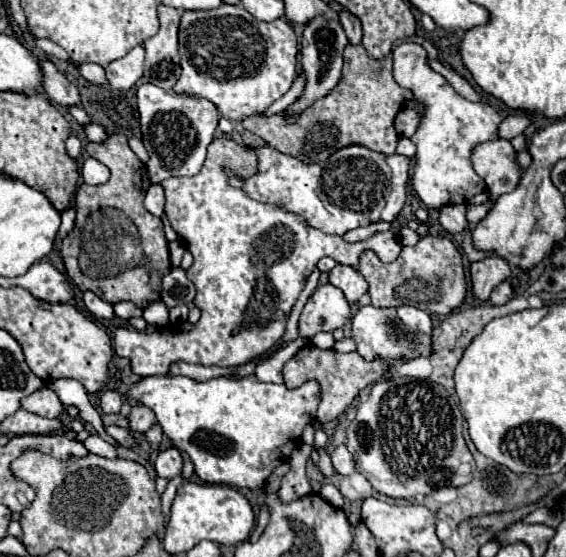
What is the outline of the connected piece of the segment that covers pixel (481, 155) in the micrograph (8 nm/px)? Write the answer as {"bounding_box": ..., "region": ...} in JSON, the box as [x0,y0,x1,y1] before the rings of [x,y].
{"bounding_box":[471,139,525,201],"region":[[[507,139],[477,145],[471,161],[477,175],[487,181],[489,201],[497,201],[501,195],[511,193],[525,173],[517,163],[517,151]]]}

